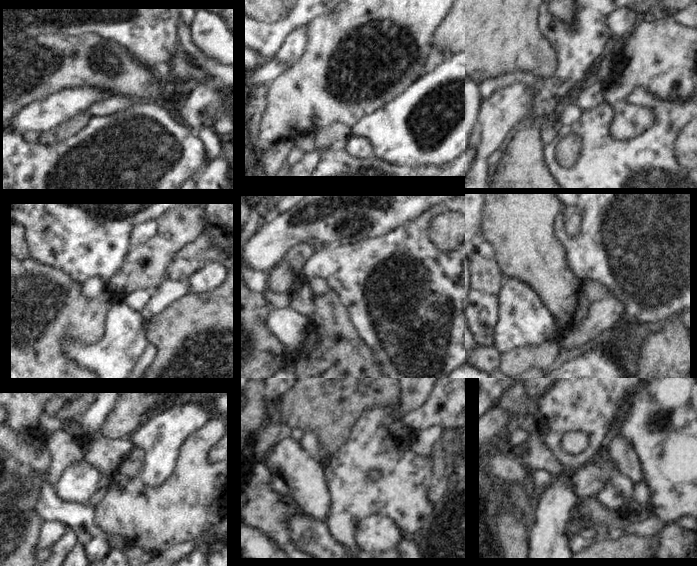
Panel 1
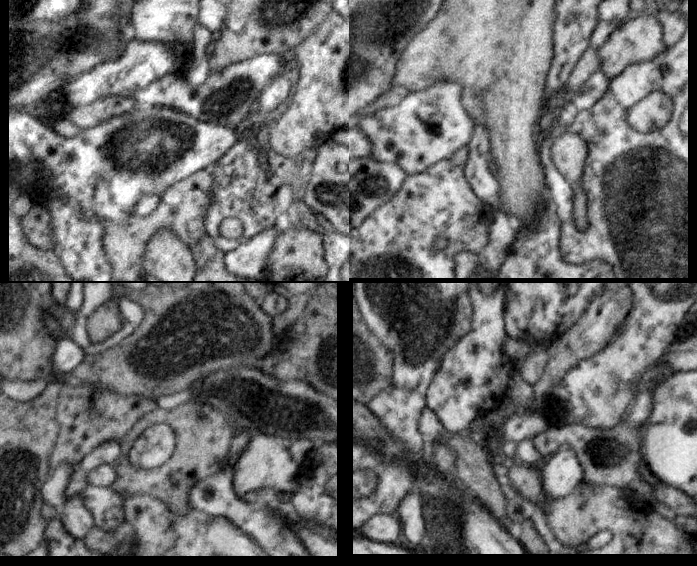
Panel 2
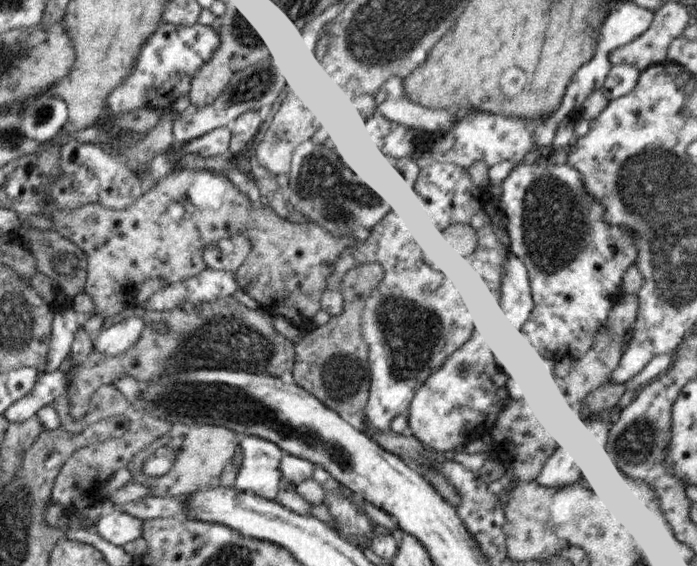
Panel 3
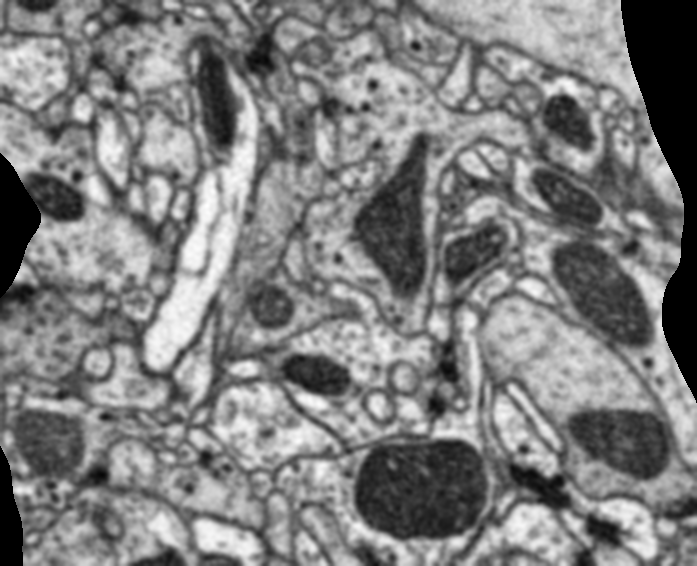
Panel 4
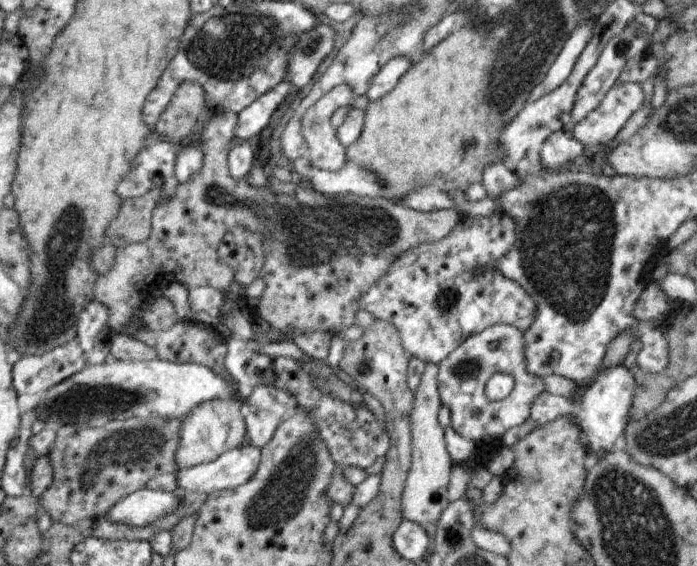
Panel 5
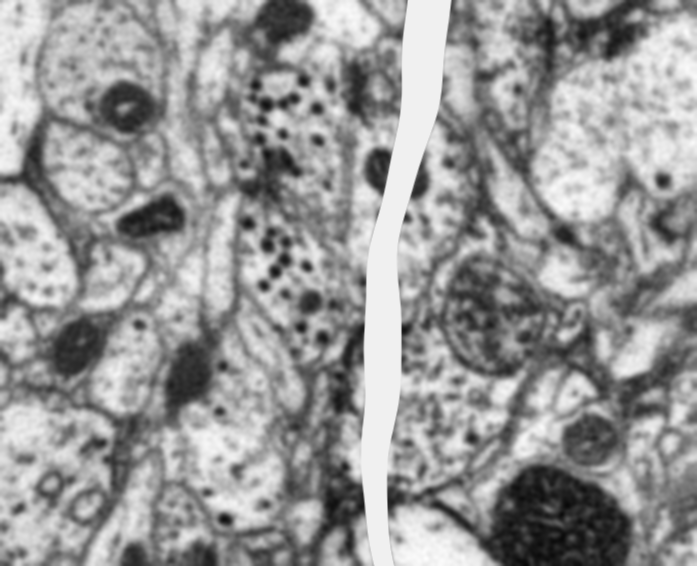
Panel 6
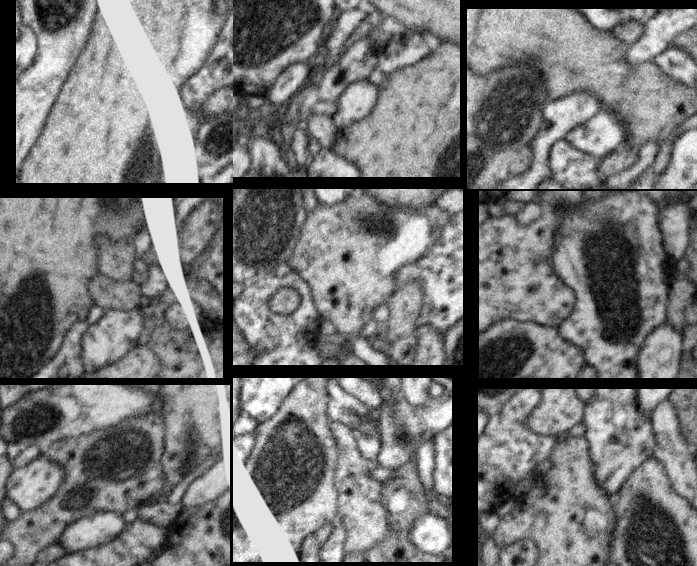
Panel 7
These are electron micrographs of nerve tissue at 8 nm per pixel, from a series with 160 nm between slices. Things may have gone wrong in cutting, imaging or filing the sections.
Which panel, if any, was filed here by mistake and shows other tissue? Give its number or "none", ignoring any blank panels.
6

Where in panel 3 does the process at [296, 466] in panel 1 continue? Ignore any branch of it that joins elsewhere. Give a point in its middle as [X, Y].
[259, 475]

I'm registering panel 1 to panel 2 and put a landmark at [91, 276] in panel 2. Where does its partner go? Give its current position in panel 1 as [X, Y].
[92, 294]

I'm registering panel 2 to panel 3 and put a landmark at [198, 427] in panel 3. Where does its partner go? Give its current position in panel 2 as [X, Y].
[189, 415]

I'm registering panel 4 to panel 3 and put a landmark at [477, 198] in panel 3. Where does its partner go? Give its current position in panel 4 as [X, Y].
[442, 396]

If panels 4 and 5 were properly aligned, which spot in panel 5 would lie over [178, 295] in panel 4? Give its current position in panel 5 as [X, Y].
[341, 454]

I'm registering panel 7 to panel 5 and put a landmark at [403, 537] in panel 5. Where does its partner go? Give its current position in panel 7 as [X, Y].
[408, 526]

